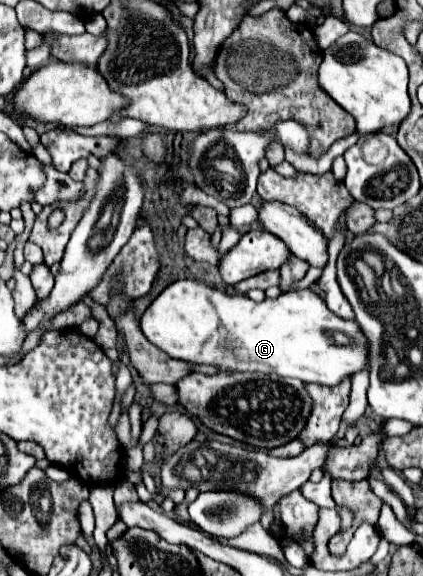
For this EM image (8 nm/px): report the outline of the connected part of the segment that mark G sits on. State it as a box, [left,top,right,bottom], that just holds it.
[140,279,368,385]

